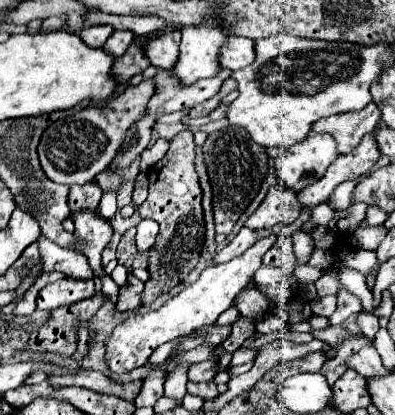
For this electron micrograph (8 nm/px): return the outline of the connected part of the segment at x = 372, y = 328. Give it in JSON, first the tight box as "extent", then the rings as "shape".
{"extent":[357,309,379,341],"shape":[[[361,309],[359,317],[357,317],[357,325],[359,325],[359,331],[363,337],[367,337],[369,341],[375,341],[375,333],[377,333],[379,325],[377,325],[377,317],[373,311]]]}

